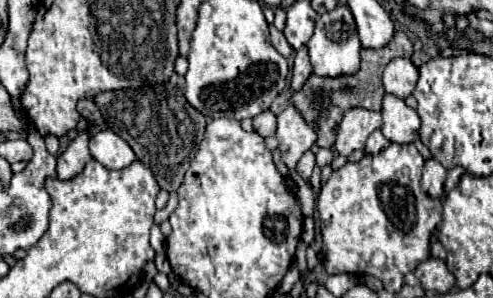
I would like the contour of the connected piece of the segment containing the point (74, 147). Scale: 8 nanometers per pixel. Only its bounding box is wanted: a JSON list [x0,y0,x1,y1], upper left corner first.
[57,131,91,179]

